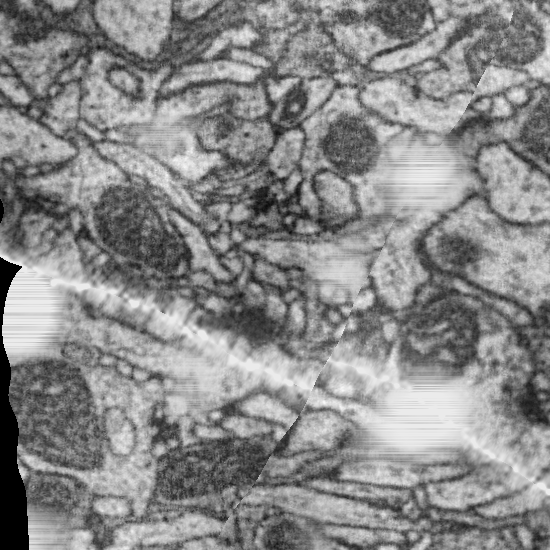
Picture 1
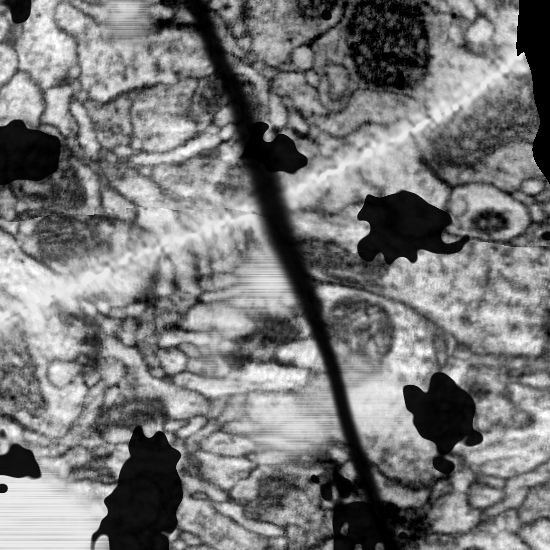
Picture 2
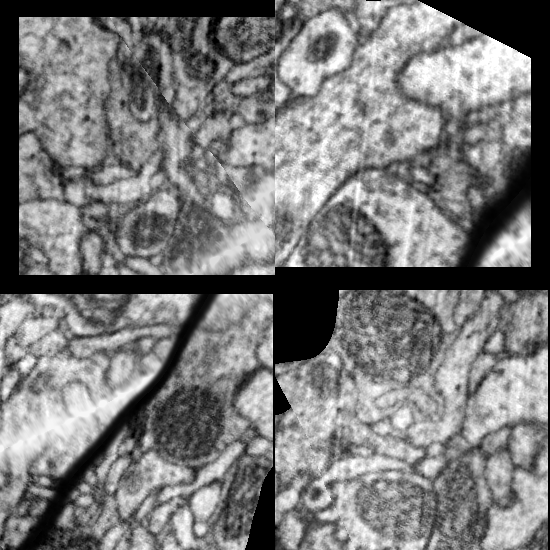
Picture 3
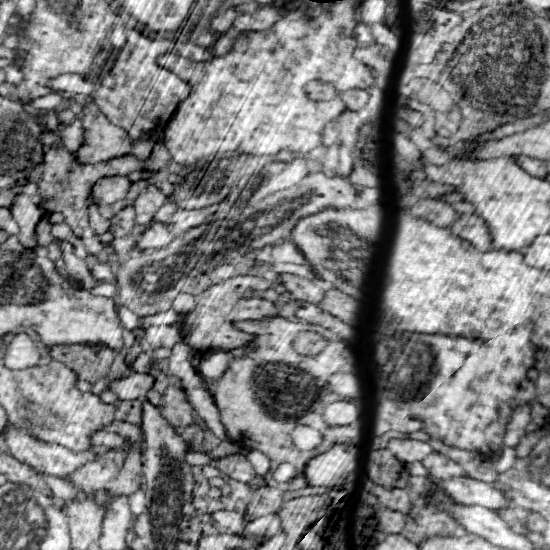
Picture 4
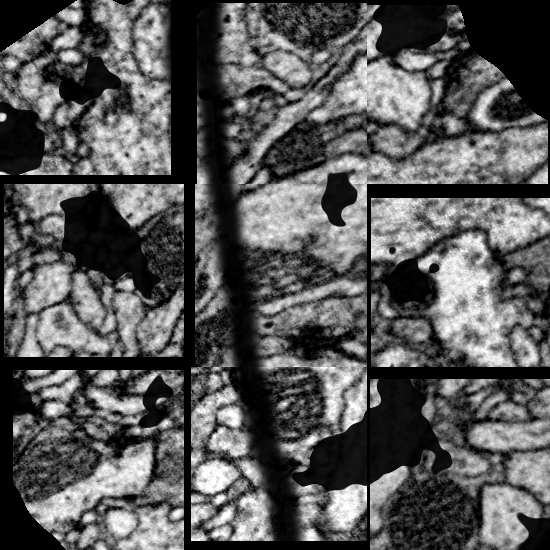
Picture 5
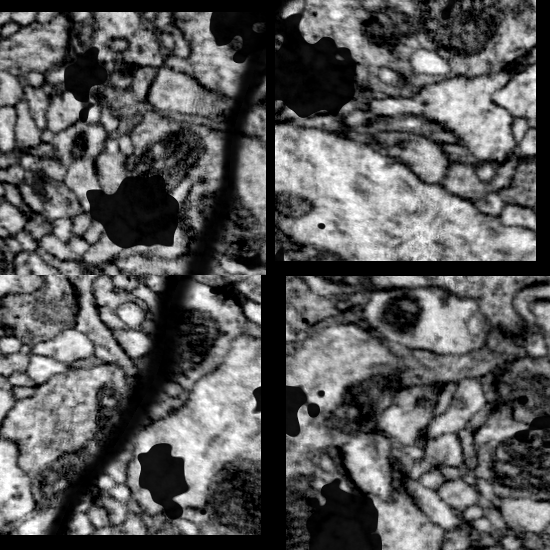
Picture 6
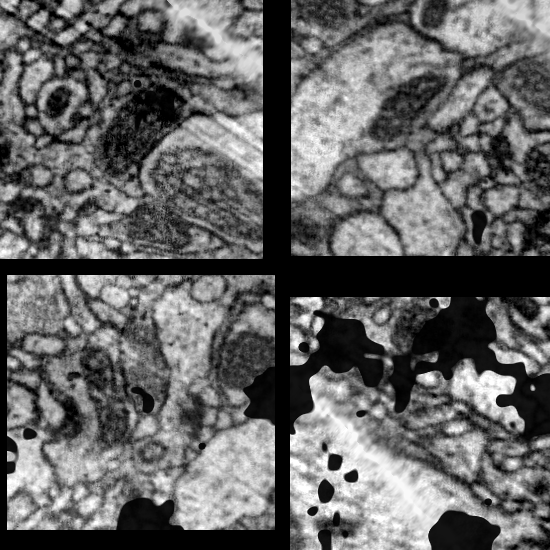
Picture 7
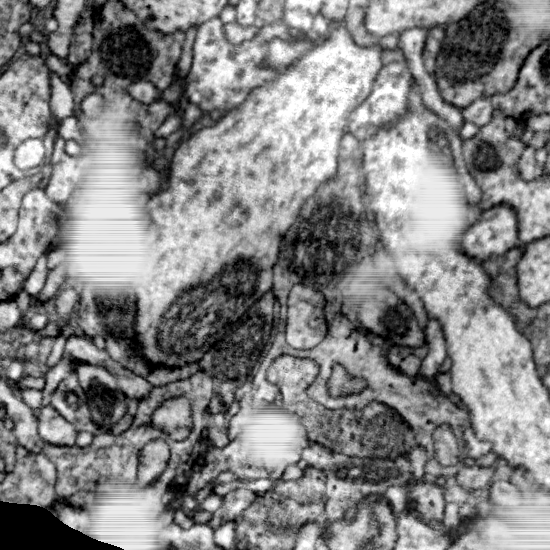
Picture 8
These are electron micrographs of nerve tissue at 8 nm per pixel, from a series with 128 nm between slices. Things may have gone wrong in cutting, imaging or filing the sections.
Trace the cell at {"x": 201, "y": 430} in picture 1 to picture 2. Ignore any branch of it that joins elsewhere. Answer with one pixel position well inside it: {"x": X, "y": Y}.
{"x": 251, "y": 378}

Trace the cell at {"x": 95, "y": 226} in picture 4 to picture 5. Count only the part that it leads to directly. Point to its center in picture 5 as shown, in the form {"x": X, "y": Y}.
{"x": 60, "y": 325}

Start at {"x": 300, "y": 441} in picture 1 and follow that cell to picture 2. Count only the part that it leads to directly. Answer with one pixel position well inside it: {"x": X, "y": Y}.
{"x": 179, "y": 404}

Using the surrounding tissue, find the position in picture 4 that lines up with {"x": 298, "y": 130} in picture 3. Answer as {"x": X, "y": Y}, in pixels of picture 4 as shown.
{"x": 495, "y": 279}

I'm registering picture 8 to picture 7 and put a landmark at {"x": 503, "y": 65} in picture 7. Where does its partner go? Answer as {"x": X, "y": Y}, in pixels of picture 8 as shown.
{"x": 442, "y": 82}

